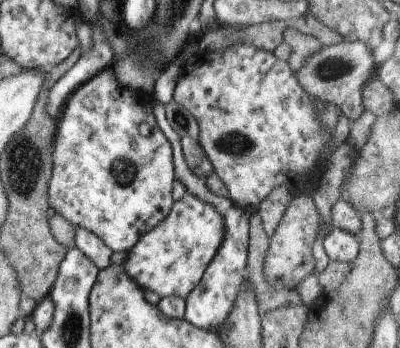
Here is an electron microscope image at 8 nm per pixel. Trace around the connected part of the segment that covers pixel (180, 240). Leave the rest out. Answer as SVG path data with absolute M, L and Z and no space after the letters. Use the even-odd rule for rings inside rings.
M185 192L185 194L175 202L171 203L168 215L157 223L150 231L147 231L130 251L127 251L125 260L121 263L124 273L131 279L136 287L142 291L154 291L158 297L178 296L182 299L192 291L198 280L204 273L204 268L215 256L224 235L223 219L218 215L215 208L204 203L203 200Z

